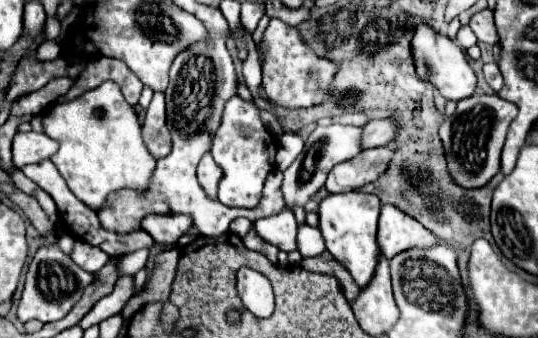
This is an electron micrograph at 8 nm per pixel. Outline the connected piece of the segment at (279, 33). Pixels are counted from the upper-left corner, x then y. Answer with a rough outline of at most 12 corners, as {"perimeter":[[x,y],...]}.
{"perimeter":[[270,19],[262,88],[272,104],[326,102],[338,66]]}

